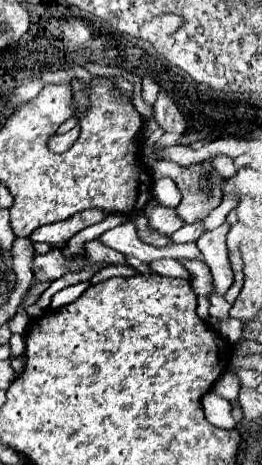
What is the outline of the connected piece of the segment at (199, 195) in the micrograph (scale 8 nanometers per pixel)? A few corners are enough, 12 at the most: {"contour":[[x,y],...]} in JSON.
{"contour":[[209,162],[167,168],[181,192],[175,208],[185,224],[221,204],[223,182]]}

